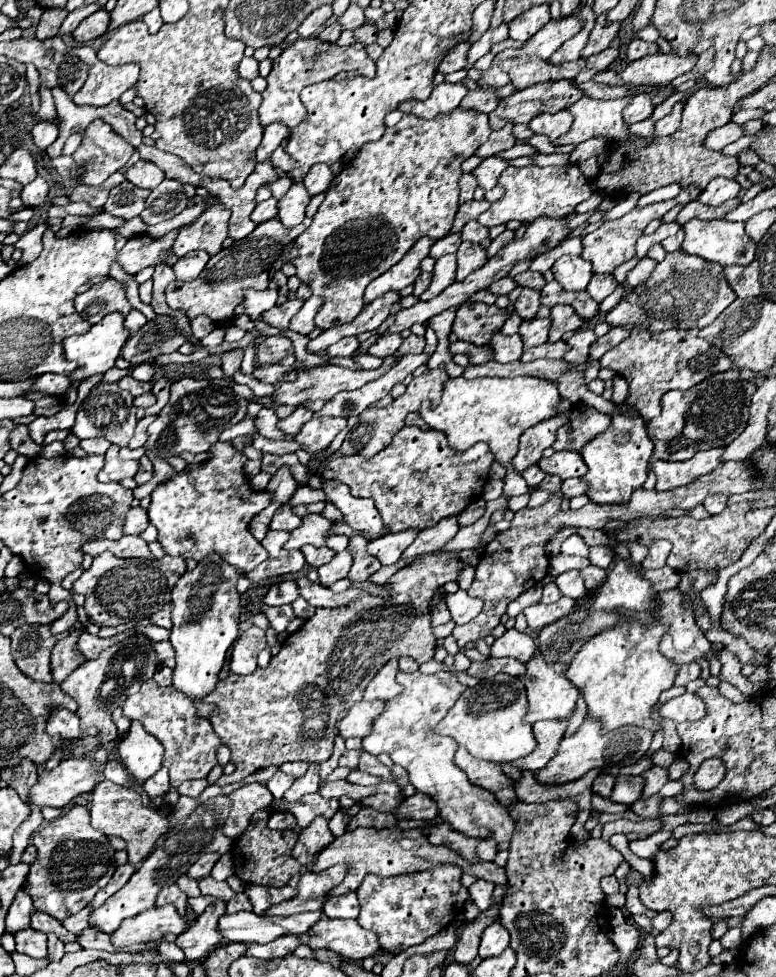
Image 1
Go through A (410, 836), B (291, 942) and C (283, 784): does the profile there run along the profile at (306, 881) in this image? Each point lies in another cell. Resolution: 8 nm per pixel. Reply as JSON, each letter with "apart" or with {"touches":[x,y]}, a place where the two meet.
{"A":{"touches":[333,866]},"B":"apart","C":"apart"}

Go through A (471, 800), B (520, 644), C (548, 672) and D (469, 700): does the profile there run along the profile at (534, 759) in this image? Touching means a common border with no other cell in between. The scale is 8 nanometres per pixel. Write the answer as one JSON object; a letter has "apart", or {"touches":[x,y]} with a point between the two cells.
{"A":"apart","B":"apart","C":{"touches":[550,719]},"D":{"touches":[533,750]}}

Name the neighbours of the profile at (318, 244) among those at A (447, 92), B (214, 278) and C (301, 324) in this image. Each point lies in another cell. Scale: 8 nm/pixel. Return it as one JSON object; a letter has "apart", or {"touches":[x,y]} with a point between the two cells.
{"A":{"touches":[433,116]},"B":{"touches":[303,230]},"C":{"touches":[319,308]}}

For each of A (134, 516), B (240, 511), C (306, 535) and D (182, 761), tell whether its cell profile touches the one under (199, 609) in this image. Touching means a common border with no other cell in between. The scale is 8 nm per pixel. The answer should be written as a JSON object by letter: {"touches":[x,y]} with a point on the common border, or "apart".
{"A":"apart","B":{"touches":[224,560]},"C":"apart","D":{"touches":[192,702]}}

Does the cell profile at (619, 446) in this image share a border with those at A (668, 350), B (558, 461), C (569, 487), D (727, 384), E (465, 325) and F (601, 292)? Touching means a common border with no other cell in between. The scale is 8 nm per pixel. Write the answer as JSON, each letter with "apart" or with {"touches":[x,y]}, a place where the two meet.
{"A":{"touches":[640,416]},"B":{"touches":[585,463]},"C":{"touches":[585,483]},"D":{"touches":[650,440]},"E":"apart","F":"apart"}

